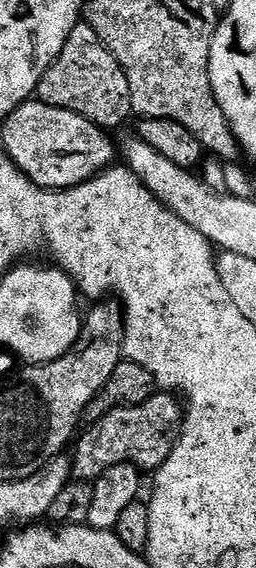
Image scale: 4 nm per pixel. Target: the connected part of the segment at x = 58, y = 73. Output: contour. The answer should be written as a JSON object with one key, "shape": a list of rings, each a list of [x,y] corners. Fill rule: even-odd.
{"shape":[[[84,20],[77,23],[67,44],[63,44],[63,52],[59,52],[59,56],[53,61],[51,68],[47,68],[43,80],[39,80],[36,97],[43,104],[55,108],[67,108],[67,112],[75,112],[79,116],[83,116],[106,132],[113,132],[116,126],[121,126],[128,118],[134,117],[131,104],[131,84],[127,84],[127,76],[123,72],[119,60],[115,60],[113,53],[99,40],[95,28],[91,28]]]}

